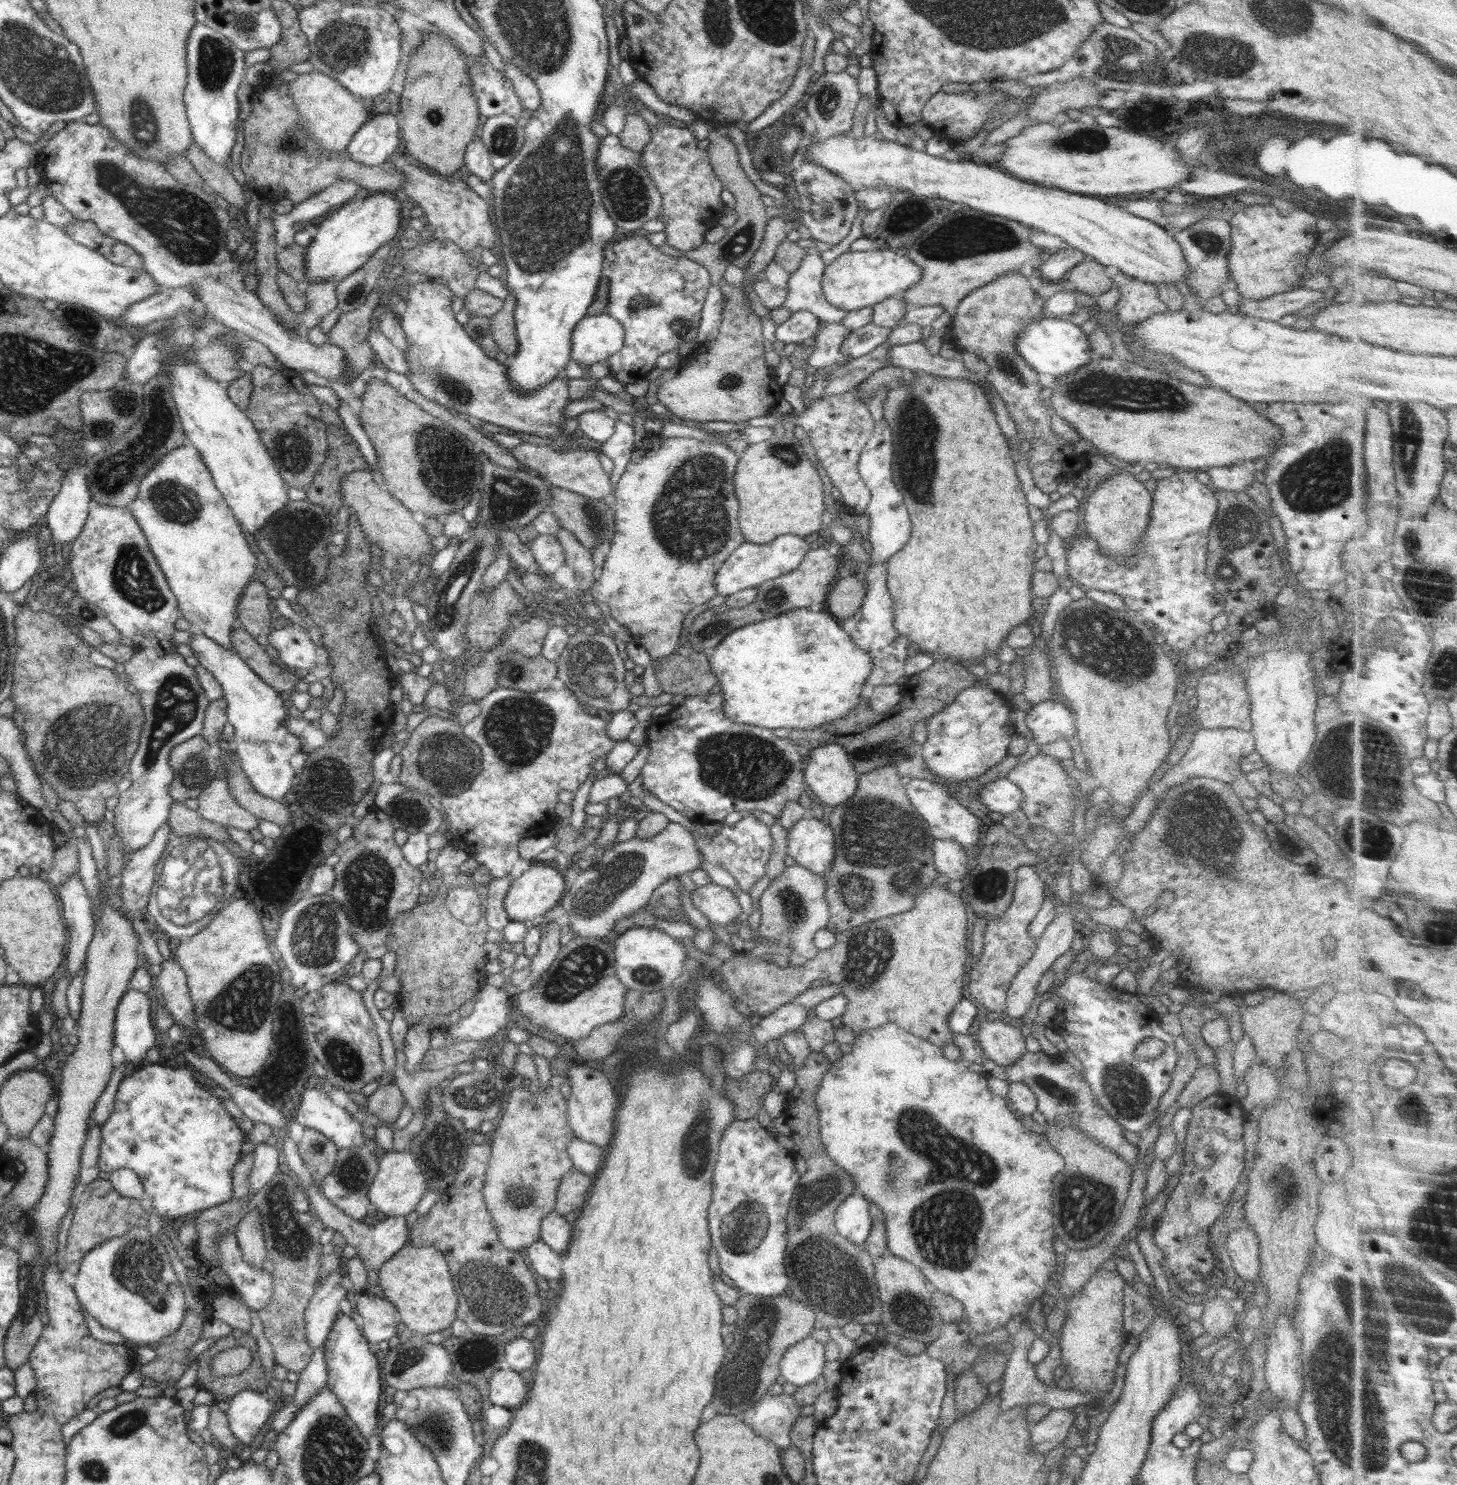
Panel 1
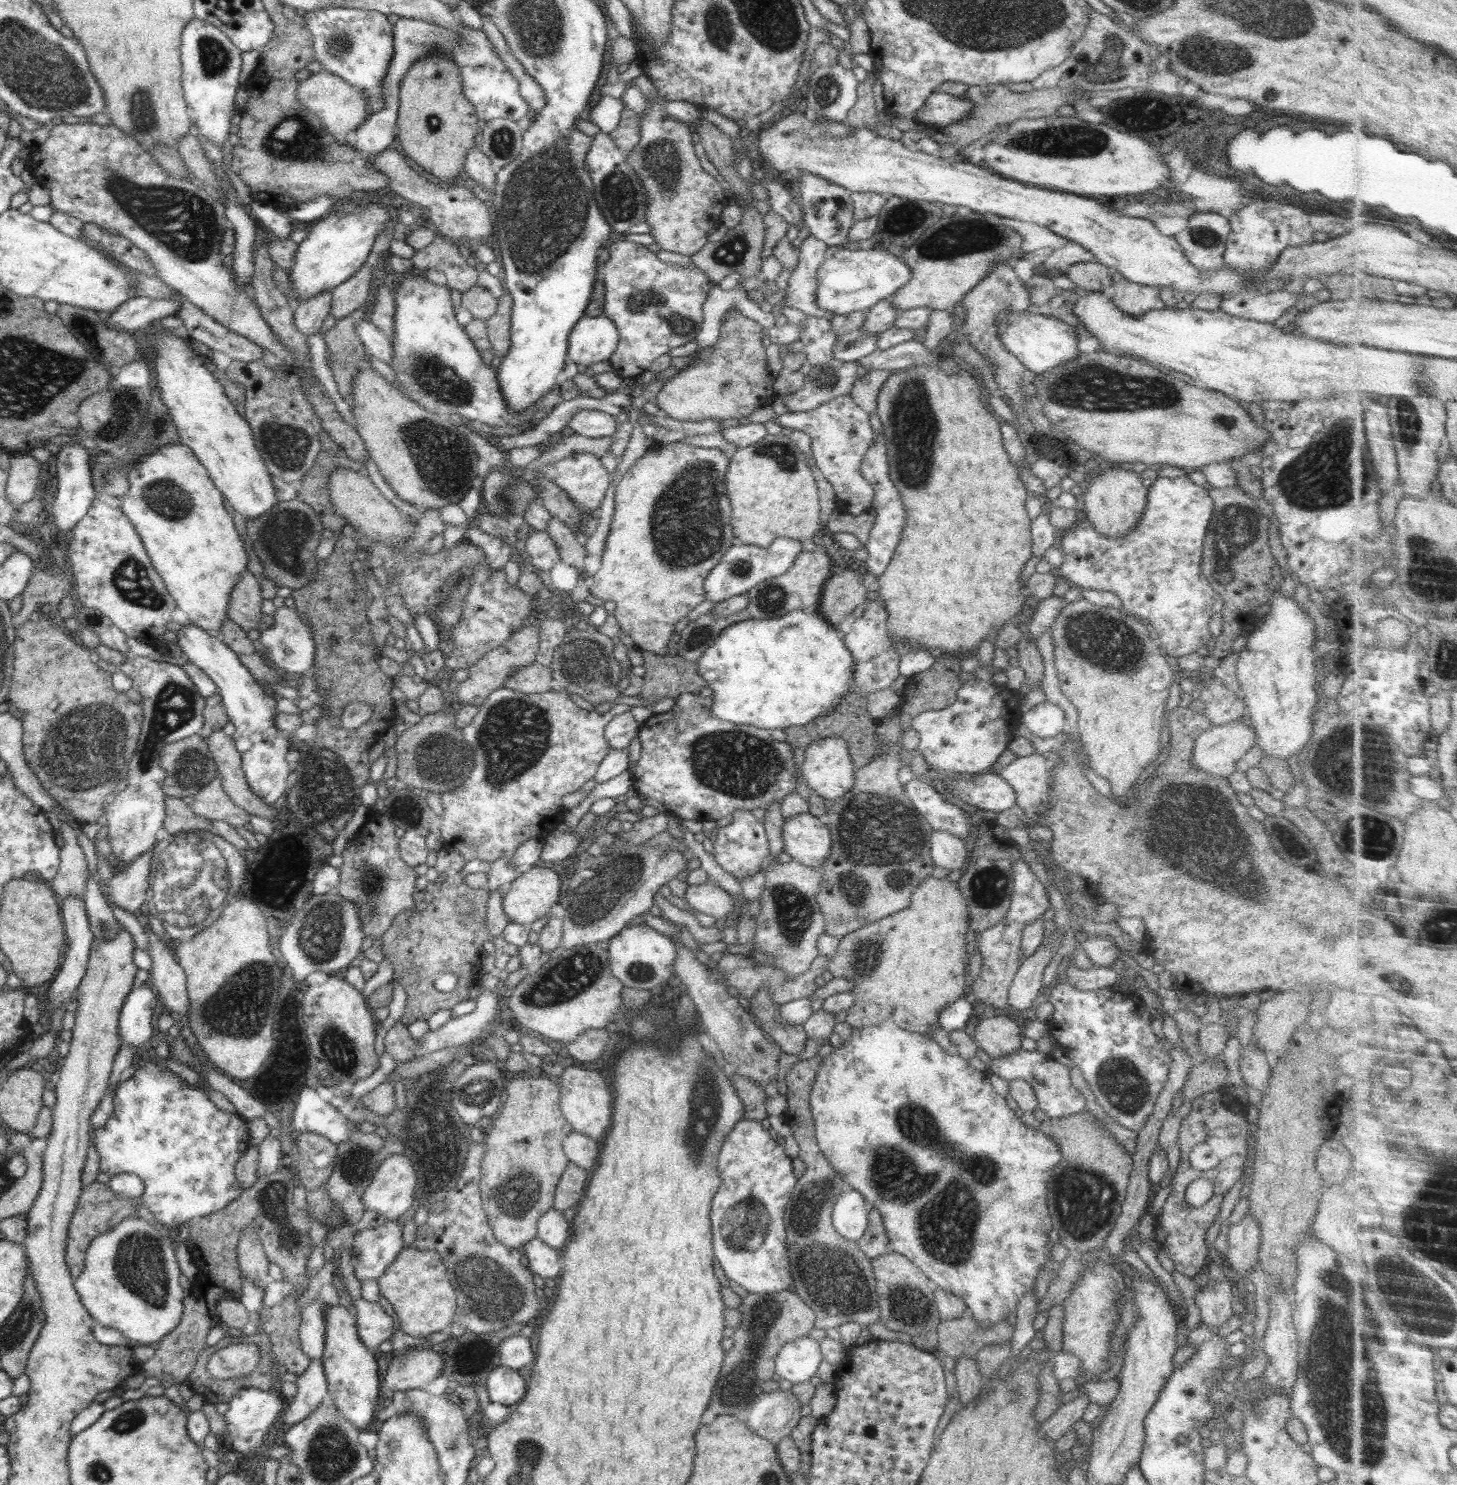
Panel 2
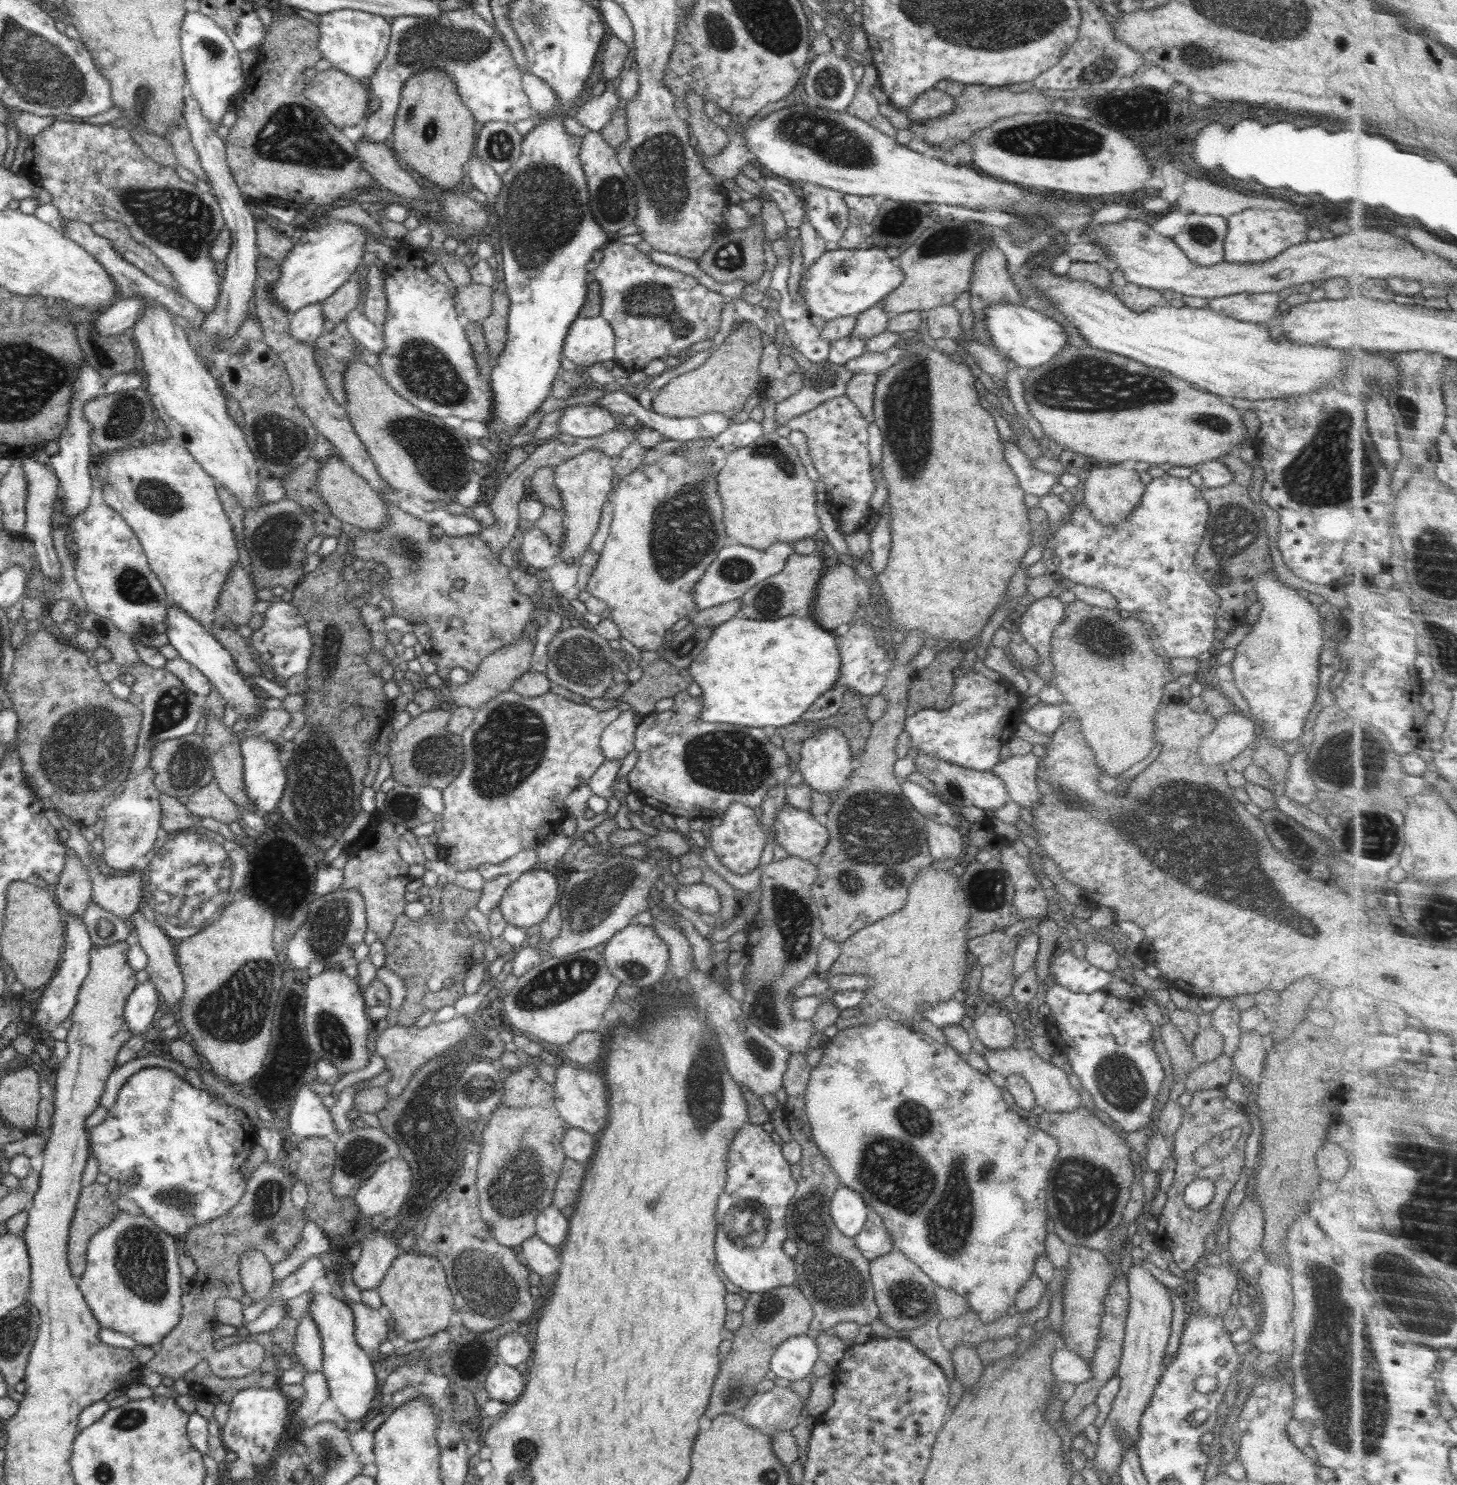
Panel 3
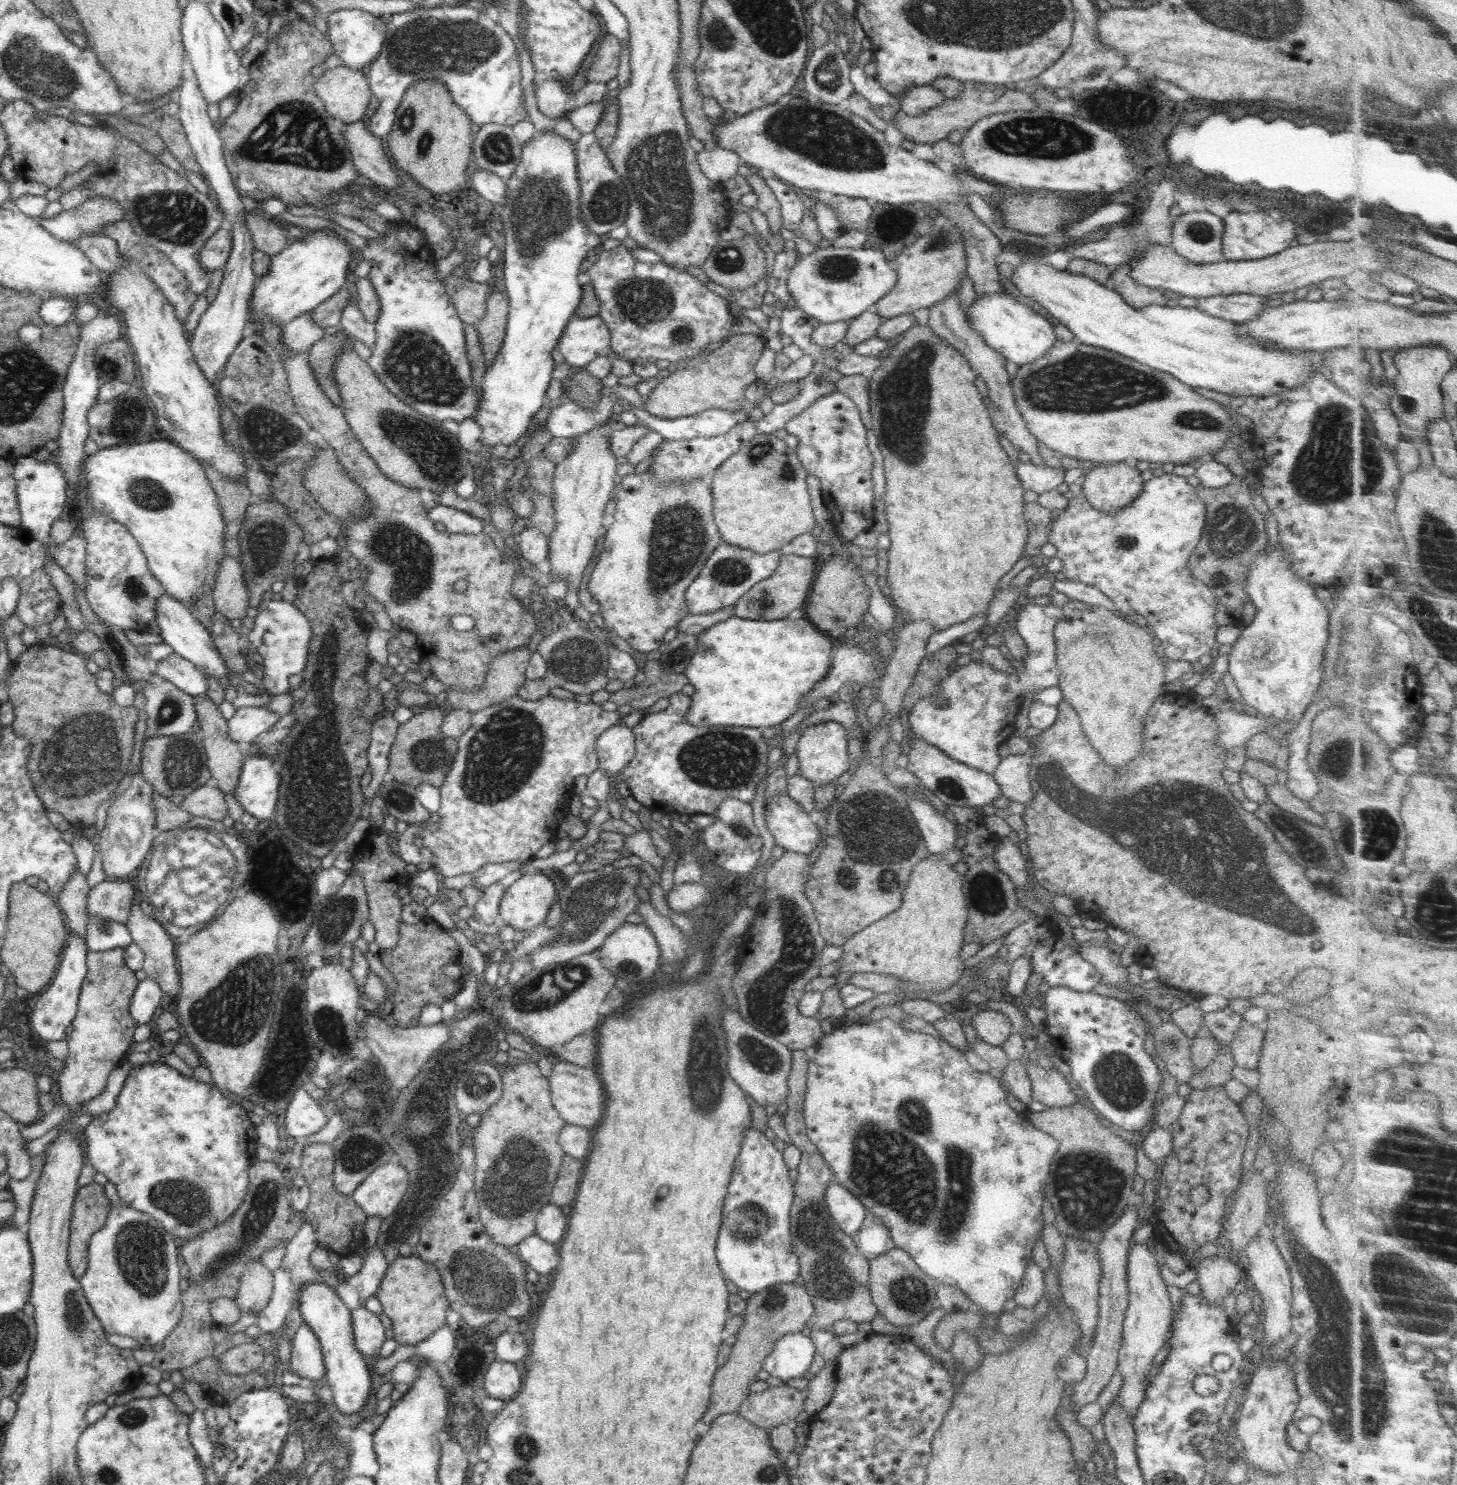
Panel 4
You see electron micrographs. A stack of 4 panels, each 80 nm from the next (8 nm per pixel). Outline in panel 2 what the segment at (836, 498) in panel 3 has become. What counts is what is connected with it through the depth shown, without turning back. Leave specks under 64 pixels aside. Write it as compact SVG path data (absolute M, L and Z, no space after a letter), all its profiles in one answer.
M849 395L822 403L807 412L785 413L774 420L778 427L791 428L794 432L806 433L812 440L811 449L816 466L832 485L836 495L834 510L858 516L870 509L874 490L862 476L861 464L873 443L874 431L869 415Z

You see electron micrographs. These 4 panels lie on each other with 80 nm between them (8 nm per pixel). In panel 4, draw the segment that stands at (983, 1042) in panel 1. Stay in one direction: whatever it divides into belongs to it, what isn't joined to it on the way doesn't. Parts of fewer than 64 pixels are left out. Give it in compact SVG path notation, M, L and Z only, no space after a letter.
M979 1011L973 1016L971 1024L975 1028L977 1036L992 1046L1000 1047L1011 1035L1010 1019L1000 1011Z

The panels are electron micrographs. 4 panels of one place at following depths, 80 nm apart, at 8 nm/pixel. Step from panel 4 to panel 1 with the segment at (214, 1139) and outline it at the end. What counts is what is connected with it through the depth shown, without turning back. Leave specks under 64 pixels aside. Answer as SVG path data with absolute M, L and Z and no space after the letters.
M169 1061L150 1063L145 1068L134 1071L132 1075L128 1075L128 1077L122 1079L122 1082L118 1085L112 1115L110 1115L106 1123L101 1126L99 1169L109 1173L119 1168L129 1168L133 1170L143 1184L145 1196L152 1200L156 1214L162 1219L167 1220L168 1223L174 1224L196 1216L203 1210L208 1210L224 1202L228 1202L233 1198L233 1168L241 1156L240 1150L245 1142L246 1135L240 1130L235 1119L220 1105L220 1099L213 1096L210 1091L206 1091L204 1087L200 1087L200 1085L194 1081L193 1073L193 1068L186 1065L176 1065Z

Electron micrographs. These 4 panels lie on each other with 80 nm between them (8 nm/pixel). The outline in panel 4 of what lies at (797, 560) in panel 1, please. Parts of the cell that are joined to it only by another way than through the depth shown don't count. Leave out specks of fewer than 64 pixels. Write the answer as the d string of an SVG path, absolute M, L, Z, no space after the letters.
M725 542L719 544L707 558L706 564L694 582L686 589L685 601L689 614L713 613L724 606L733 606L750 587L768 578L778 568L779 558L782 555L780 548L768 554L758 554L753 550Z

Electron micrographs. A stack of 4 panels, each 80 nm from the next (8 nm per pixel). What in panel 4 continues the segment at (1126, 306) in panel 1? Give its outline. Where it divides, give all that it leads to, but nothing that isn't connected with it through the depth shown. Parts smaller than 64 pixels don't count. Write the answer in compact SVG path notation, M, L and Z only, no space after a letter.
M1122 264L1112 267L1111 277L1114 281L1112 288L1135 309L1149 304L1164 305L1163 290L1138 284L1130 276L1131 266Z

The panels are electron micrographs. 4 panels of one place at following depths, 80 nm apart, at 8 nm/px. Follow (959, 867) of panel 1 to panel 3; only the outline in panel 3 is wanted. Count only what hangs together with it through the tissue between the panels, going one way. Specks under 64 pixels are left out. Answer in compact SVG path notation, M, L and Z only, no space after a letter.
M928 818L925 820L925 828L928 834L929 852L933 860L945 862L950 859L959 863L964 852L962 835L954 827L941 825Z

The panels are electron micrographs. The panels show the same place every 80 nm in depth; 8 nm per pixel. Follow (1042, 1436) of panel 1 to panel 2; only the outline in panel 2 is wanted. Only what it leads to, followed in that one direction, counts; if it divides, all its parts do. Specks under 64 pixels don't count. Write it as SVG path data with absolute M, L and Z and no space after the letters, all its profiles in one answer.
M1082 1391L1082 1396L1076 1398L1074 1402L1060 1405L1059 1409L1040 1426L1039 1432L1055 1443L1070 1426L1072 1427L1083 1418L1084 1411L1089 1404L1088 1398L1084 1396L1084 1391Z

